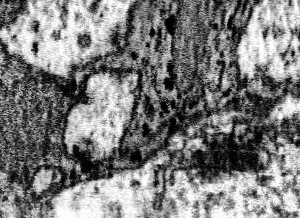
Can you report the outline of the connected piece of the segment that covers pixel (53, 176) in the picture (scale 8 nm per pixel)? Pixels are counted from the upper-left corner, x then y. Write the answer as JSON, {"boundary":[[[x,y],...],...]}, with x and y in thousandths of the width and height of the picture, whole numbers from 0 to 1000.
{"boundary":[[[130,771],[103,826],[103,881],[110,899],[143,899],[157,872],[210,835],[203,771]]]}

